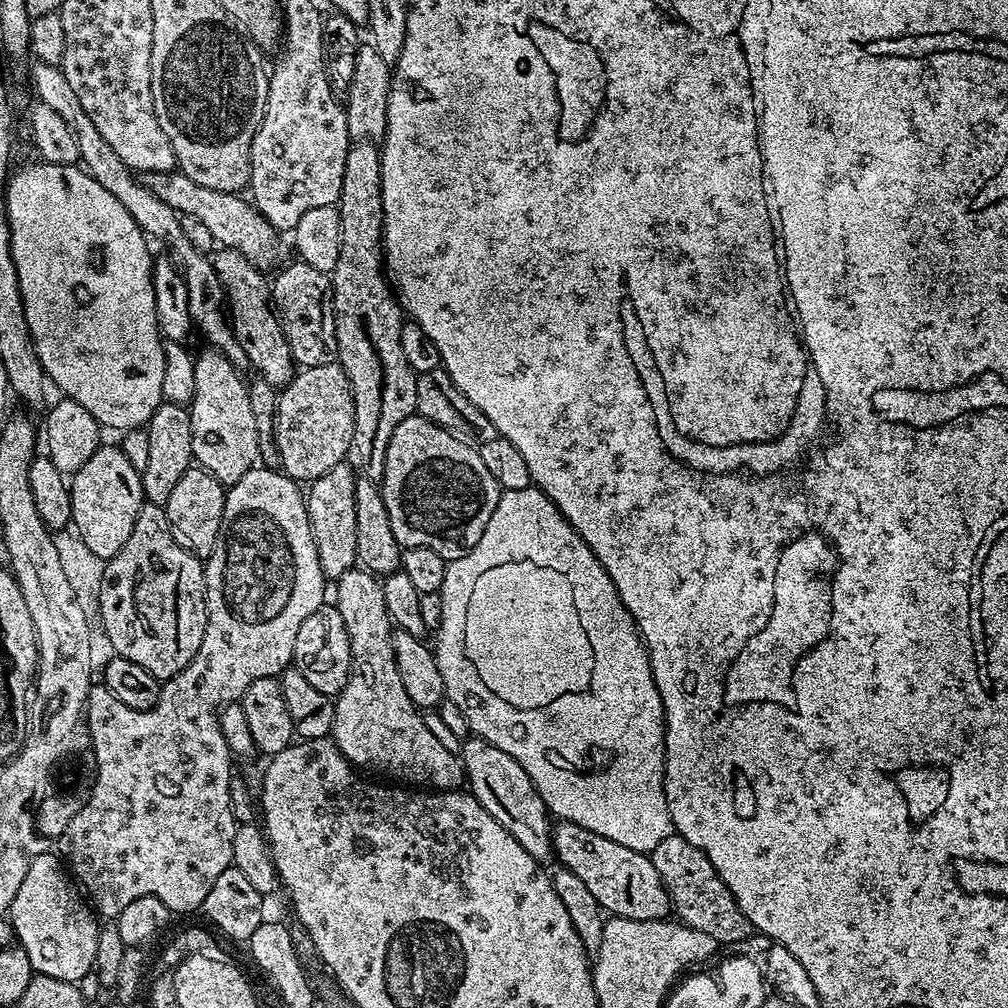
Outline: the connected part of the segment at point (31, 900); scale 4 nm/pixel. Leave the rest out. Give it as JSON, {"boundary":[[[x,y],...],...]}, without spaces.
{"boundary":[[[45,850],[30,864],[8,918],[35,973],[77,983],[95,967],[101,929],[99,919],[65,863],[51,851]]]}

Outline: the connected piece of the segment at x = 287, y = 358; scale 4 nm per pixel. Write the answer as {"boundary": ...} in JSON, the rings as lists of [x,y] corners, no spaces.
{"boundary":[[[221,247],[219,251],[211,257],[211,262],[216,268],[222,286],[228,293],[227,305],[230,309],[232,333],[238,338],[242,350],[246,350],[249,365],[253,369],[256,367],[256,372],[275,389],[283,389],[292,381],[294,361],[280,325],[280,317],[276,315],[270,303],[269,277],[264,277],[267,275],[238,250]]]}

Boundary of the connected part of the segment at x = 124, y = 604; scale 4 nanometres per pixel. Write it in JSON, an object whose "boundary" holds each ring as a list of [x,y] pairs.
{"boundary":[[[146,502],[140,508],[126,546],[105,563],[100,608],[116,655],[138,662],[142,670],[150,670],[161,682],[177,676],[198,654],[208,625],[204,564],[176,544],[161,505]]]}

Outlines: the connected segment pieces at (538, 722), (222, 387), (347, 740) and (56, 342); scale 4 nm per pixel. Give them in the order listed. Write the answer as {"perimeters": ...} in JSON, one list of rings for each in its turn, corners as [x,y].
{"perimeters":[[[[529,486],[522,490],[501,491],[498,506],[494,506],[494,514],[490,514],[490,522],[486,526],[482,538],[478,538],[478,546],[474,546],[474,550],[470,550],[462,558],[453,560],[447,565],[445,581],[442,582],[439,594],[442,598],[443,618],[442,626],[438,630],[440,638],[436,644],[434,643],[434,651],[436,653],[436,661],[438,662],[438,670],[442,674],[445,697],[452,700],[462,710],[462,713],[468,719],[471,731],[479,739],[485,740],[488,744],[498,746],[498,750],[506,750],[506,754],[510,754],[510,758],[514,758],[524,767],[526,774],[530,774],[530,778],[534,782],[534,786],[538,790],[542,802],[548,807],[549,813],[557,821],[569,820],[586,830],[590,830],[594,834],[602,834],[602,838],[610,838],[610,842],[618,842],[618,846],[630,846],[630,850],[638,850],[639,852],[647,852],[649,854],[655,850],[658,842],[662,842],[662,838],[673,835],[672,819],[670,818],[670,810],[666,802],[666,794],[664,793],[664,733],[666,731],[664,726],[664,706],[655,682],[655,674],[652,672],[652,662],[648,649],[645,647],[644,637],[641,635],[635,620],[632,619],[631,613],[628,612],[628,607],[620,597],[610,574],[604,569],[602,562],[596,557],[594,550],[576,533],[571,522],[558,510],[556,503],[545,492],[540,491],[535,486]]],[[[211,350],[212,352],[204,352],[201,356],[197,355],[195,357],[196,361],[196,393],[194,394],[194,398],[192,399],[192,403],[190,405],[190,426],[192,427],[192,433],[194,434],[194,442],[192,443],[192,458],[193,461],[199,467],[205,468],[209,474],[211,474],[214,478],[218,478],[221,484],[225,486],[231,486],[234,482],[238,482],[238,478],[242,478],[242,474],[246,474],[253,466],[257,463],[259,457],[259,442],[258,442],[258,431],[255,425],[254,413],[250,406],[250,398],[248,397],[248,386],[245,384],[245,381],[240,381],[241,373],[237,370],[237,368],[231,364],[224,357],[223,353],[219,350]]],[[[352,566],[335,581],[334,588],[334,607],[342,614],[342,622],[348,631],[352,651],[352,675],[349,676],[340,695],[335,697],[336,721],[332,727],[332,736],[339,745],[340,752],[354,766],[365,764],[368,768],[389,772],[400,779],[397,781],[407,782],[412,786],[423,786],[428,790],[459,789],[466,780],[461,757],[446,750],[442,743],[434,738],[430,727],[423,721],[421,709],[417,708],[410,694],[406,694],[406,686],[402,686],[402,674],[398,674],[396,661],[394,621],[386,608],[383,583],[363,567]]],[[[35,162],[29,168],[21,172],[13,171],[8,177],[8,193],[6,194],[6,210],[8,211],[8,225],[12,235],[12,257],[14,266],[18,270],[18,282],[24,299],[26,310],[26,322],[32,332],[32,342],[35,347],[40,365],[44,367],[44,375],[49,381],[52,380],[61,388],[67,399],[78,402],[94,414],[94,418],[105,429],[120,428],[144,428],[148,419],[158,410],[158,406],[164,400],[162,394],[162,370],[164,369],[164,344],[156,327],[156,303],[154,302],[154,290],[152,289],[152,265],[154,256],[148,253],[149,237],[134,222],[134,218],[102,186],[93,176],[89,176],[83,167],[76,164],[45,164]]]]}

